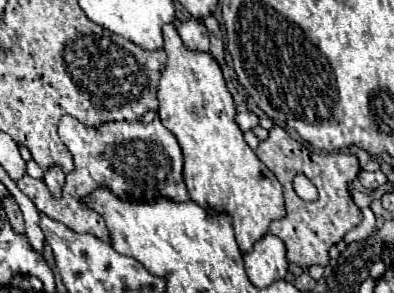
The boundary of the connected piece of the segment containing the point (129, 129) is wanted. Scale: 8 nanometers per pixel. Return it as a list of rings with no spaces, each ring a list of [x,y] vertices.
[[[64,115],[58,123],[58,135],[74,155],[76,165],[76,169],[66,175],[62,199],[54,199],[46,189],[46,183],[32,179],[30,175],[24,175],[22,181],[18,181],[16,185],[34,201],[38,211],[64,223],[76,233],[90,233],[106,243],[110,241],[104,219],[80,203],[80,199],[84,195],[90,195],[96,187],[108,187],[112,193],[120,197],[140,197],[148,201],[156,197],[168,197],[172,201],[190,199],[182,177],[184,155],[180,151],[176,137],[160,123],[158,117],[152,123],[116,121],[90,129],[84,127],[78,119]]]

